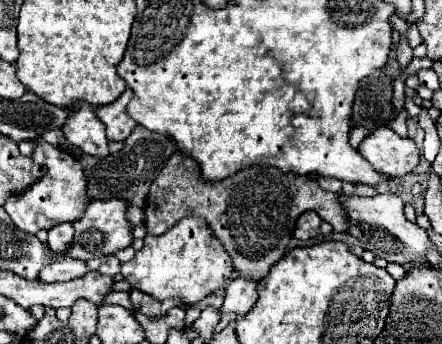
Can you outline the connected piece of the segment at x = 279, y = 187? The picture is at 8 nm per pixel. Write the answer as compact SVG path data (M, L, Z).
M177 152L155 178L143 212L145 226L153 236L161 236L163 228L171 228L181 218L197 214L223 242L233 258L235 270L241 272L241 276L261 280L269 274L271 266L283 258L291 240L291 230L305 210L321 214L335 232L345 232L347 218L337 202L337 194L323 190L311 176L281 172L269 164L253 164L239 170L235 176L211 182L201 178L199 164L193 162L193 158Z

